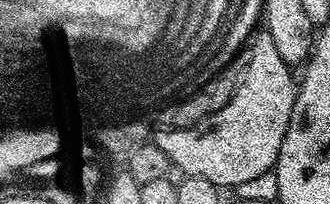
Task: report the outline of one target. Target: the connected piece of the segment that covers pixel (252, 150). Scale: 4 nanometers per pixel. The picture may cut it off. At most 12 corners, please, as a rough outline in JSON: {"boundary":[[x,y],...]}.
{"boundary":[[266,31],[201,130],[159,137],[186,177],[235,187],[275,166],[297,78]]}

